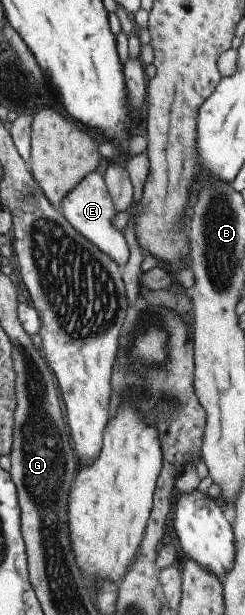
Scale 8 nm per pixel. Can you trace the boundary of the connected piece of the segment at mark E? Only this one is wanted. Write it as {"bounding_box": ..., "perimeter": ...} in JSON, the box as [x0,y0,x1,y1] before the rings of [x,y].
{"bounding_box":[59,171,129,264],"perimeter":[[[93,171],[87,174],[75,190],[71,190],[59,206],[67,222],[73,225],[73,228],[83,234],[89,242],[92,242],[99,250],[102,250],[109,258],[113,258],[117,264],[125,264],[129,260],[129,246],[123,238],[123,234],[113,226],[113,216],[116,214],[113,200],[109,196],[107,183],[101,174]]]}

